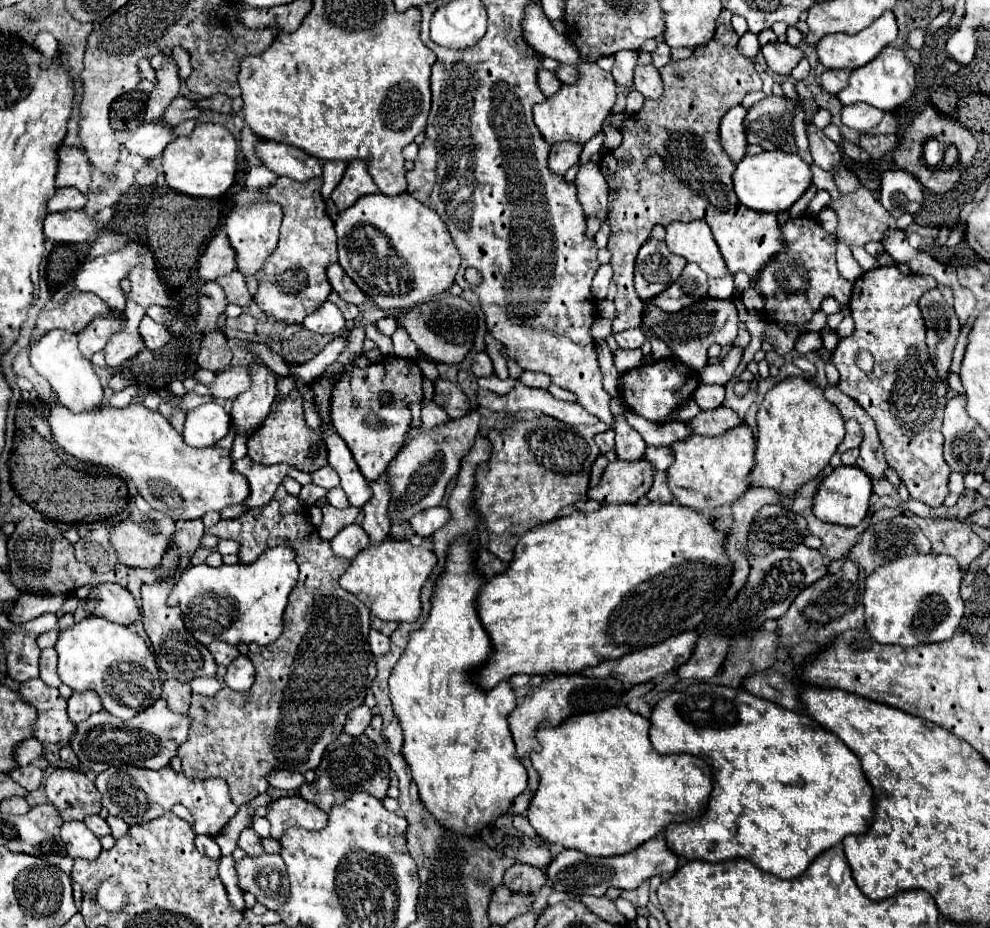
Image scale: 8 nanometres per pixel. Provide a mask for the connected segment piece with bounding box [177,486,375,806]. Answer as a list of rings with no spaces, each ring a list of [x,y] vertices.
[[[279,486],[273,500],[261,508],[255,508],[255,510],[249,510],[245,516],[239,516],[235,520],[219,520],[219,524],[211,526],[205,530],[205,534],[213,534],[221,540],[235,540],[239,544],[239,552],[237,552],[237,558],[241,564],[251,564],[255,562],[267,548],[273,548],[273,546],[287,546],[287,548],[293,548],[295,554],[297,554],[297,564],[299,564],[299,580],[295,584],[295,588],[291,590],[289,594],[289,602],[287,602],[287,608],[285,608],[285,614],[283,614],[283,634],[279,636],[279,640],[275,640],[273,644],[269,646],[259,646],[259,644],[249,644],[249,658],[253,660],[253,666],[255,666],[255,682],[251,686],[251,690],[247,692],[233,692],[231,688],[223,688],[217,696],[209,698],[209,696],[199,696],[199,694],[193,694],[191,698],[191,710],[189,710],[189,718],[191,718],[191,726],[189,726],[189,738],[181,744],[177,756],[181,758],[181,764],[183,764],[183,774],[189,776],[189,778],[223,778],[227,784],[229,784],[229,792],[231,792],[231,798],[237,806],[253,800],[255,796],[263,794],[269,788],[267,780],[265,780],[265,774],[271,772],[271,770],[277,770],[277,768],[283,768],[283,770],[291,770],[291,772],[299,772],[299,774],[305,774],[307,770],[313,770],[317,768],[317,764],[321,764],[321,756],[325,752],[325,748],[343,732],[343,724],[345,724],[345,718],[347,714],[361,706],[365,696],[367,696],[367,690],[369,690],[369,684],[373,682],[375,678],[375,656],[369,648],[369,620],[371,620],[371,614],[369,610],[365,608],[363,602],[357,600],[357,596],[349,594],[347,590],[343,590],[339,586],[339,576],[347,570],[349,566],[349,560],[345,558],[337,558],[331,550],[331,544],[329,542],[323,542],[317,534],[317,528],[311,524],[309,520],[309,508],[293,494],[289,494],[285,490],[285,486]]]

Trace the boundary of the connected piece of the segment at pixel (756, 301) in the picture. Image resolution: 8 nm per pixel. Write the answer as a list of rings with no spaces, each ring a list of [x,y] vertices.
[[[743,290],[739,294],[739,298],[743,300],[743,304],[747,306],[747,312],[749,314],[761,314],[761,308],[763,308],[763,300],[761,300],[761,294],[755,292],[755,290]]]

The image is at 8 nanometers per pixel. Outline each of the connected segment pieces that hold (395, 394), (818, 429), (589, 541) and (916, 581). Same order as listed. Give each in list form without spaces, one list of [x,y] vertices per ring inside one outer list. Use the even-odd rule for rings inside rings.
[[[385,356],[367,368],[347,368],[345,376],[341,376],[341,380],[335,384],[331,398],[333,426],[347,442],[367,482],[377,480],[389,466],[389,460],[397,456],[401,444],[405,444],[405,434],[409,432],[411,424],[409,404],[423,398],[421,378],[423,374],[413,360]],[[381,392],[391,394],[389,402],[381,400]]]
[[[791,376],[777,382],[767,394],[763,404],[757,412],[757,452],[755,452],[755,466],[751,472],[751,482],[757,486],[769,486],[779,490],[781,494],[793,494],[801,484],[813,480],[827,464],[829,458],[835,454],[837,446],[845,436],[845,420],[835,404],[831,404],[823,390],[803,376]]]
[[[647,502],[647,504],[607,504],[601,506],[597,512],[573,512],[569,516],[563,516],[559,520],[547,522],[539,528],[533,528],[521,536],[517,548],[515,548],[515,558],[511,560],[509,568],[497,576],[493,576],[483,588],[477,598],[477,612],[483,622],[483,628],[491,636],[493,642],[493,658],[477,672],[477,684],[483,688],[493,688],[501,680],[509,680],[513,674],[577,674],[583,668],[597,666],[603,660],[613,660],[621,658],[625,652],[635,652],[637,648],[647,648],[653,644],[659,644],[661,640],[667,640],[669,636],[677,636],[677,632],[687,632],[703,622],[711,620],[719,600],[725,596],[729,584],[731,584],[731,574],[733,574],[733,562],[727,556],[725,550],[727,544],[727,534],[715,528],[715,522],[711,518],[705,518],[701,512],[693,508],[685,508],[683,504],[677,502]]]
[[[911,554],[879,566],[865,580],[865,628],[869,630],[873,640],[881,644],[897,644],[903,648],[915,648],[919,644],[935,644],[949,640],[959,630],[963,618],[963,600],[959,596],[961,578],[963,572],[959,570],[957,562],[951,556],[941,554]]]

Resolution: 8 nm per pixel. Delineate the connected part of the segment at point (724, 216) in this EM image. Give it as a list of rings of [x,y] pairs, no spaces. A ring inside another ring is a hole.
[[[729,10],[721,12],[715,36],[705,48],[697,48],[697,52],[685,60],[669,60],[669,64],[661,68],[663,96],[659,100],[645,100],[637,114],[623,120],[619,130],[623,136],[621,146],[605,154],[599,162],[599,170],[611,188],[607,208],[611,234],[607,250],[611,252],[609,264],[617,286],[617,320],[613,320],[613,332],[641,324],[643,302],[633,288],[633,264],[637,250],[649,240],[655,224],[667,226],[675,220],[707,220],[729,272],[735,274],[743,270],[751,280],[783,246],[781,228],[773,212],[753,212],[739,204],[731,182],[735,162],[725,156],[719,140],[719,120],[723,114],[741,104],[745,94],[761,90],[761,78],[753,62],[737,52],[739,36],[731,26],[731,16]],[[653,154],[665,162],[665,170],[659,174],[649,172],[645,164]]]

